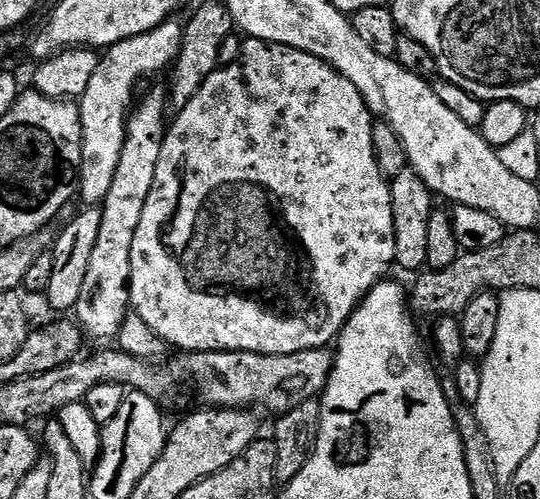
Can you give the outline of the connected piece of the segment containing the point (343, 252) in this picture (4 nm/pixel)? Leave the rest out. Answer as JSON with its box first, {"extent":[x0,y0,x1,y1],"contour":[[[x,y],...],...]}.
{"extent":[129,37,397,354],"contour":[[[246,37],[244,39],[241,56],[237,62],[222,65],[214,74],[207,76],[203,88],[195,92],[191,104],[176,111],[171,125],[166,129],[163,148],[159,152],[159,164],[155,168],[155,180],[151,184],[151,192],[147,192],[147,204],[143,204],[143,216],[139,216],[139,228],[135,228],[135,240],[131,244],[131,276],[129,277],[129,300],[132,309],[153,331],[162,338],[162,341],[172,346],[179,346],[183,352],[208,352],[210,350],[242,350],[243,352],[259,352],[260,354],[290,354],[303,352],[319,346],[329,346],[340,335],[345,322],[352,316],[353,311],[361,305],[362,298],[369,293],[369,289],[376,282],[382,281],[385,274],[397,260],[395,252],[395,216],[393,215],[393,188],[390,179],[381,173],[381,165],[377,162],[377,150],[373,147],[374,111],[366,102],[364,95],[357,89],[351,80],[347,80],[338,70],[334,70],[329,63],[308,54],[303,50],[296,50],[291,46],[284,46],[278,42],[264,42],[258,38]]]}

